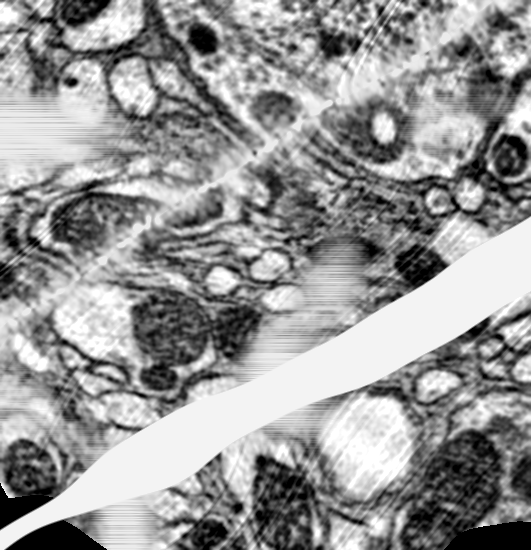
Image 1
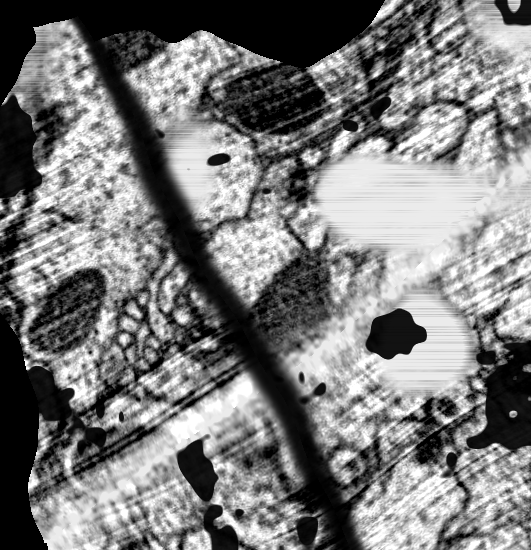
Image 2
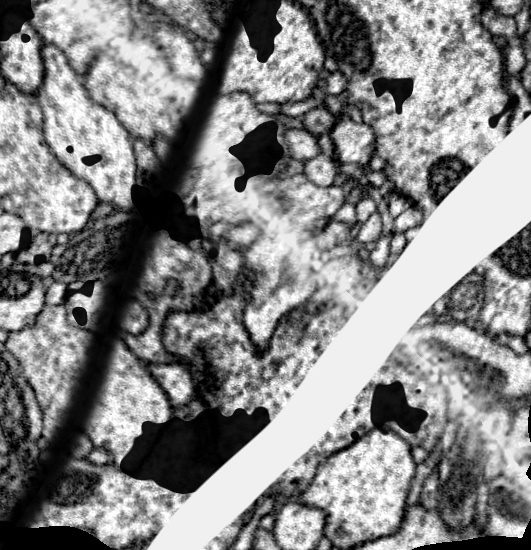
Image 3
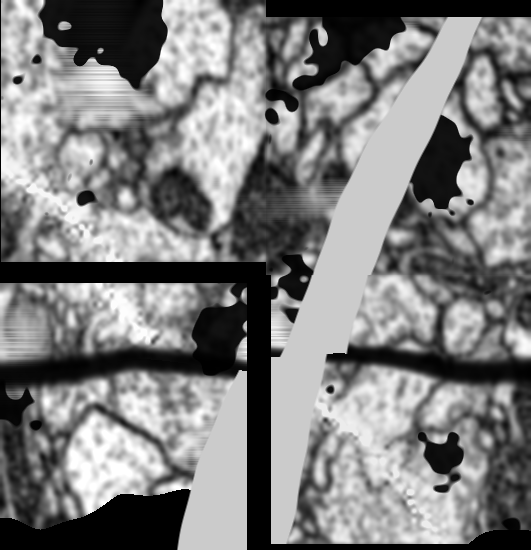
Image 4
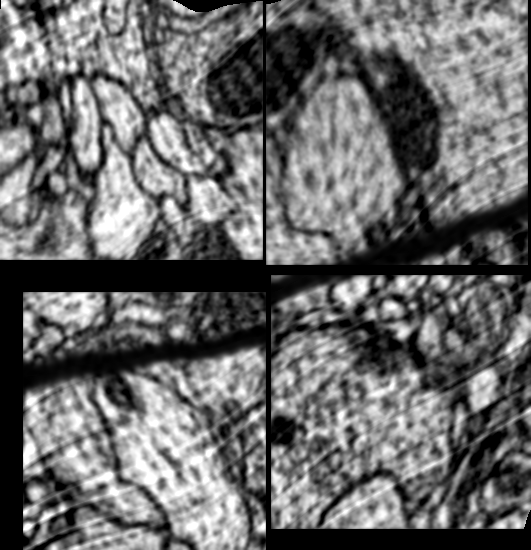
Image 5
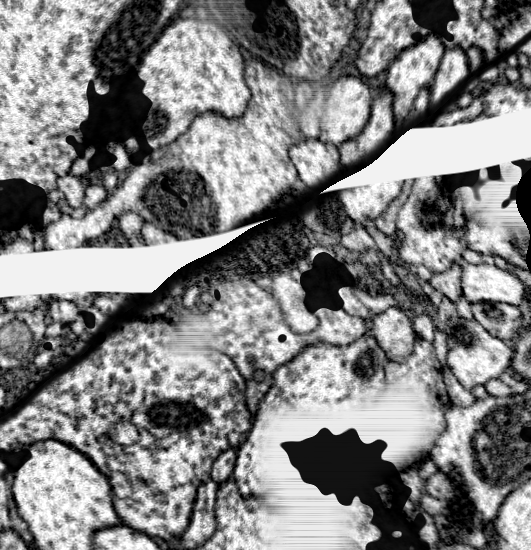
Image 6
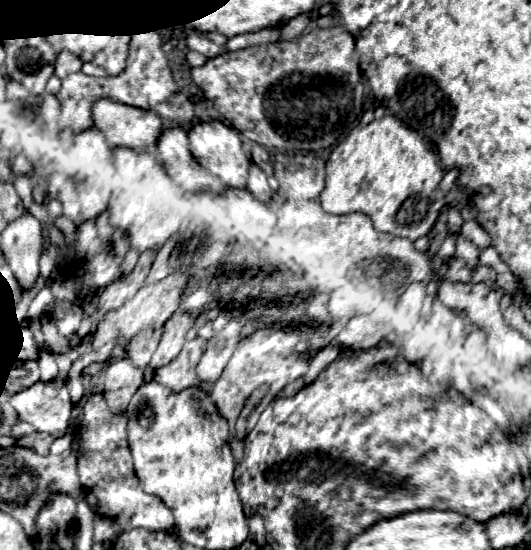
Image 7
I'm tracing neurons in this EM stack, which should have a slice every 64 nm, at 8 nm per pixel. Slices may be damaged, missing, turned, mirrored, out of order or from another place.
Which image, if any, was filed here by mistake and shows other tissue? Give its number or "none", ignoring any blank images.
1

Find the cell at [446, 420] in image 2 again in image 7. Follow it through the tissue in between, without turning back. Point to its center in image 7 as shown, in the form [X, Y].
[121, 382]

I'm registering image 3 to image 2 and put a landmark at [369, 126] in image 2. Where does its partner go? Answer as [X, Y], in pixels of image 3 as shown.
[146, 31]

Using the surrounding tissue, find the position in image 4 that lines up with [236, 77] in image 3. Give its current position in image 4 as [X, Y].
[214, 63]

